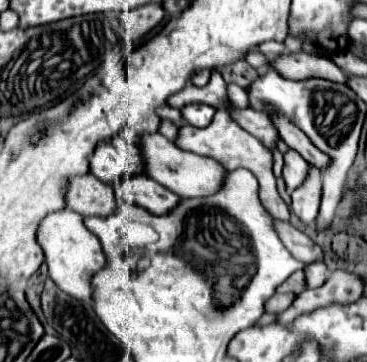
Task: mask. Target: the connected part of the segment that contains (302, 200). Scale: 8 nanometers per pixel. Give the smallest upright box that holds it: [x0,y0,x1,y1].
[291,168,321,224]

